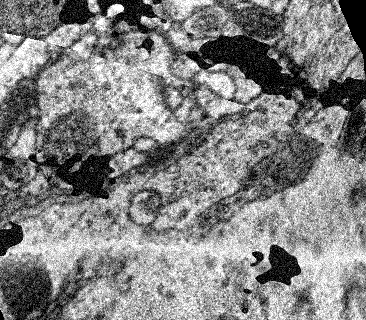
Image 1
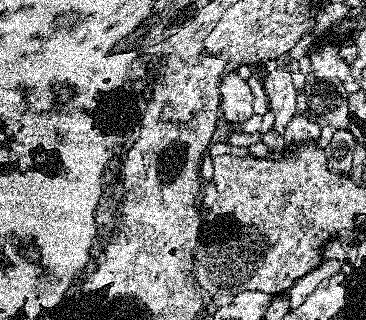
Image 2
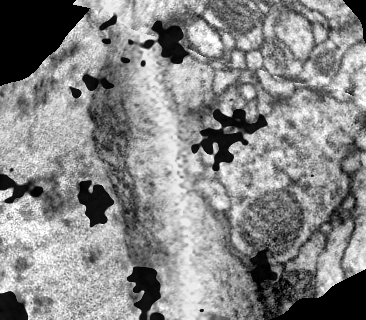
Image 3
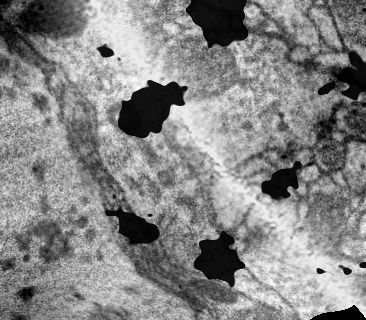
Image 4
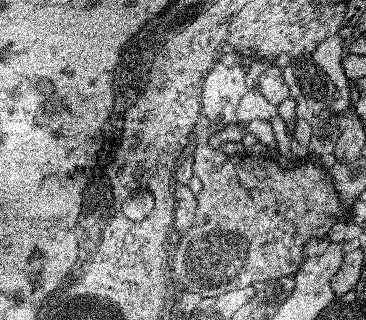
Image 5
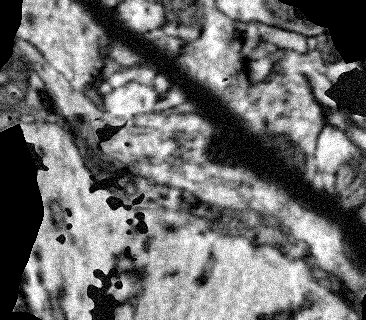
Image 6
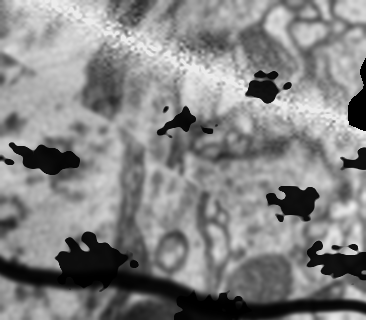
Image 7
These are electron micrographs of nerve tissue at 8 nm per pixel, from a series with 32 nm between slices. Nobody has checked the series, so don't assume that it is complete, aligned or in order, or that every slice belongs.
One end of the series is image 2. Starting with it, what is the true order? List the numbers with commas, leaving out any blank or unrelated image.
2, 6, 4, 3, 7, 5, 1

